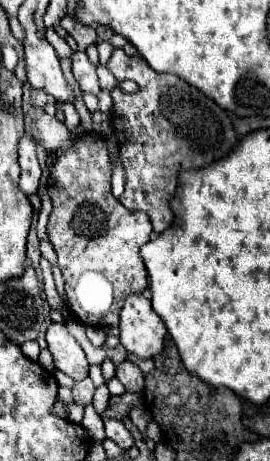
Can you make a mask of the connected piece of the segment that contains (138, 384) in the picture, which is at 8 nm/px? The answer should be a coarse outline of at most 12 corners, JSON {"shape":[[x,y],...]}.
{"shape":[[130,361],[116,367],[116,377],[130,393],[144,389],[142,371]]}

